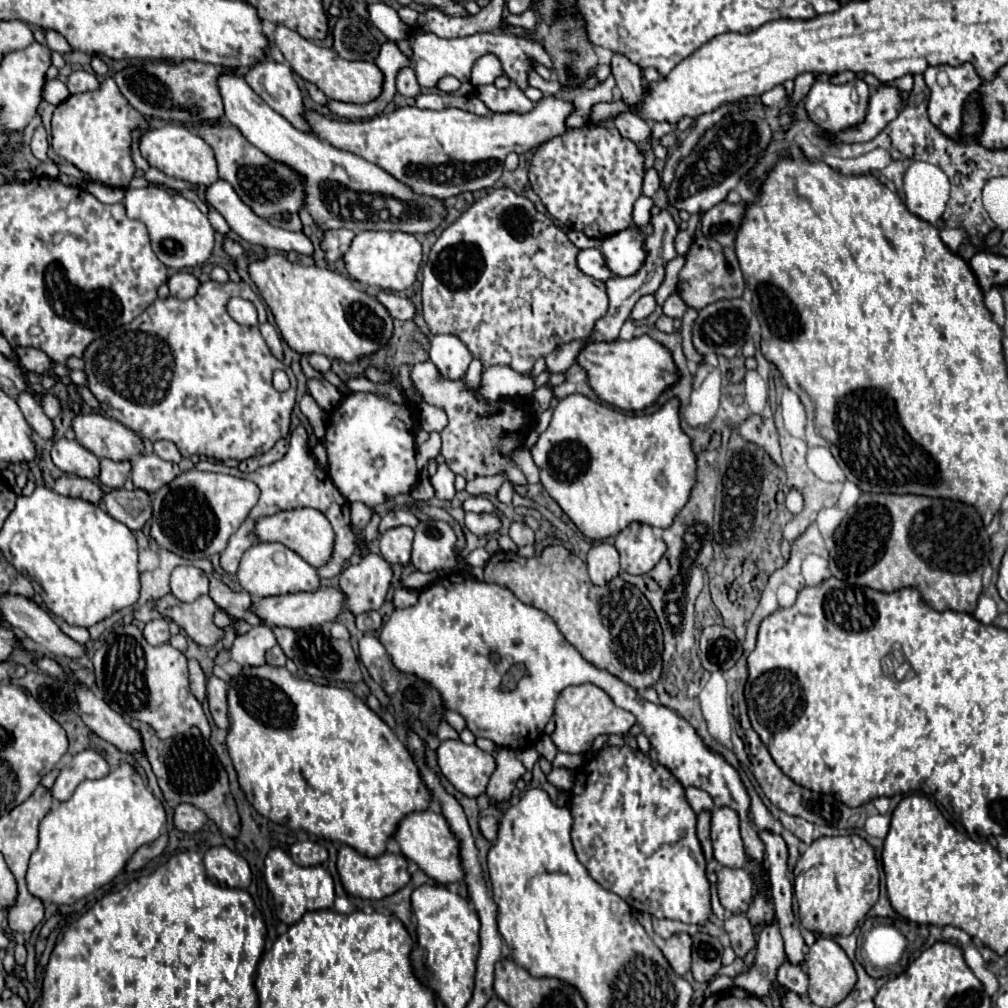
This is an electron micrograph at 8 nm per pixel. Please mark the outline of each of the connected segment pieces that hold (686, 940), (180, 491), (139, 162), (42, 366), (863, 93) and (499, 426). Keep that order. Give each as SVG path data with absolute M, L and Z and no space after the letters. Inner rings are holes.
M686 932L676 934L664 940L662 944L662 954L670 962L672 970L680 976L684 976L690 970L690 948L692 948L692 938Z
M198 470L182 472L172 484L166 484L154 494L150 538L156 540L160 548L186 560L210 558L226 548L228 538L240 528L258 496L260 490L256 484L244 478Z
M134 132L134 146L132 146L132 152L134 152L134 154L132 154L132 158L134 158L134 164L136 164L142 172L148 172L150 166L148 166L148 162L140 156L140 150L138 150L138 138L140 138L140 132Z
M16 348L18 360L26 370L38 372L38 374L48 374L52 368L52 360L40 352L38 348Z
M852 80L848 84L832 84L832 82L814 82L806 96L806 112L812 122L828 132L838 132L840 128L850 128L852 124L860 124L864 120L868 108L868 84L864 80ZM818 110L824 110L826 116L816 116Z
M430 360L416 364L410 372L410 380L412 380L416 394L424 402L440 406L448 414L448 426L442 430L440 436L442 436L442 456L452 472L462 474L466 480L470 480L478 474L490 476L490 474L500 474L502 470L508 468L508 464L512 462L512 458L510 458L512 450L520 446L520 442L530 426L530 418L528 418L524 400L498 400L498 402L484 400L476 394L476 390L466 390L462 380L444 380L440 376L440 372L436 372L436 366ZM486 408L514 408L516 410L514 418L506 426L508 432L504 430L504 422L502 422L504 412L502 410L494 416L476 414L476 410L486 410Z

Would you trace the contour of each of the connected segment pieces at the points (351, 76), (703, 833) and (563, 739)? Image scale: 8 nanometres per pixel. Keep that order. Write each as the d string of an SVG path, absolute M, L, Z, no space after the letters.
M278 26L274 34L274 42L284 54L286 62L290 68L302 76L304 80L316 84L328 98L340 100L340 102L352 102L352 104L366 104L372 102L380 96L382 84L384 84L384 74L374 62L364 62L364 60L344 60L338 56L334 48L322 48L315 41L302 38L298 32Z
M710 810L698 814L698 838L704 848L706 860L712 860L712 842L710 842Z
M578 684L578 686L568 686L560 692L560 696L556 700L554 722L556 722L556 728L550 734L554 746L560 752L584 754L586 750L590 750L596 736L626 734L632 728L632 724L636 722L636 718L630 712L618 708L602 688L598 688L594 684Z

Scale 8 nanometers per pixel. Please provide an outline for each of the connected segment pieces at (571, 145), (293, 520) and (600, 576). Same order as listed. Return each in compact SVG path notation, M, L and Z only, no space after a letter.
M614 126L610 128L574 128L564 136L552 138L550 142L536 148L530 166L530 184L538 194L552 218L556 218L568 230L580 230L588 238L602 240L632 224L632 206L642 194L644 176L644 154L640 148L624 138Z
M296 508L296 510L278 512L274 516L266 516L256 524L256 536L260 538L260 542L280 542L280 544L284 544L286 548L300 554L316 570L330 562L334 538L336 538L328 518L314 508Z
M598 542L588 552L588 574L596 586L608 584L620 574L618 552L608 542Z

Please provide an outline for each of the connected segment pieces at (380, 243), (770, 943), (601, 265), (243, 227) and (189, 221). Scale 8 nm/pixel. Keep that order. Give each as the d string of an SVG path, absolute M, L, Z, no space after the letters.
M360 232L352 240L350 250L344 254L346 270L352 278L372 288L400 292L416 282L422 262L422 246L414 234L406 232Z
M776 922L764 924L758 938L754 966L746 974L738 974L734 978L734 986L744 988L754 996L770 996L776 984L776 968L784 960L786 952L784 952L784 942L780 940L778 924Z
M588 248L588 250L582 250L578 254L578 266L584 274L592 276L592 278L598 278L598 280L608 280L612 278L614 274L610 272L610 268L606 266L606 260L604 260L604 254L598 250L598 248Z
M218 180L214 182L212 186L206 188L206 202L210 206L214 206L222 216L224 220L228 222L228 226L232 228L232 232L236 236L240 236L242 240L254 244L254 246L262 246L262 248L276 248L276 250L284 250L284 252L298 252L298 254L312 254L312 244L308 240L308 236L304 236L302 232L290 232L290 230L284 230L284 228L274 228L270 226L264 218L260 218L258 214L252 212L252 208L248 208L240 196L236 194L236 190L226 182L226 180Z
M154 186L148 188L128 188L124 196L126 214L134 220L140 220L146 224L152 250L158 256L160 262L164 262L168 268L182 270L182 268L194 268L208 260L214 248L214 228L210 226L208 218L200 212L200 208L182 198L176 192L166 192Z

